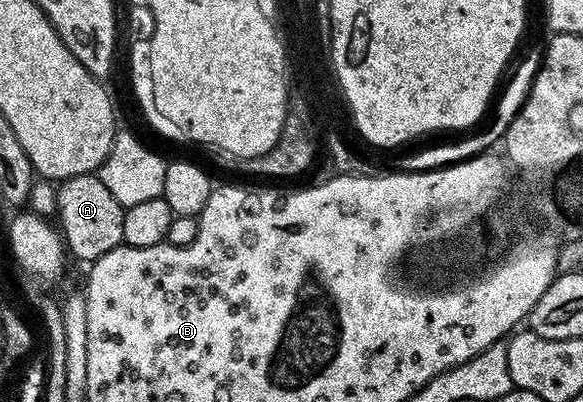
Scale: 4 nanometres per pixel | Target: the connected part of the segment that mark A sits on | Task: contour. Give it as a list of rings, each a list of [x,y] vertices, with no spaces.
[[[86,173],[71,177],[62,182],[57,190],[57,225],[62,232],[67,252],[74,260],[76,257],[79,261],[90,263],[123,244],[121,223],[124,207],[105,187],[99,175]]]

